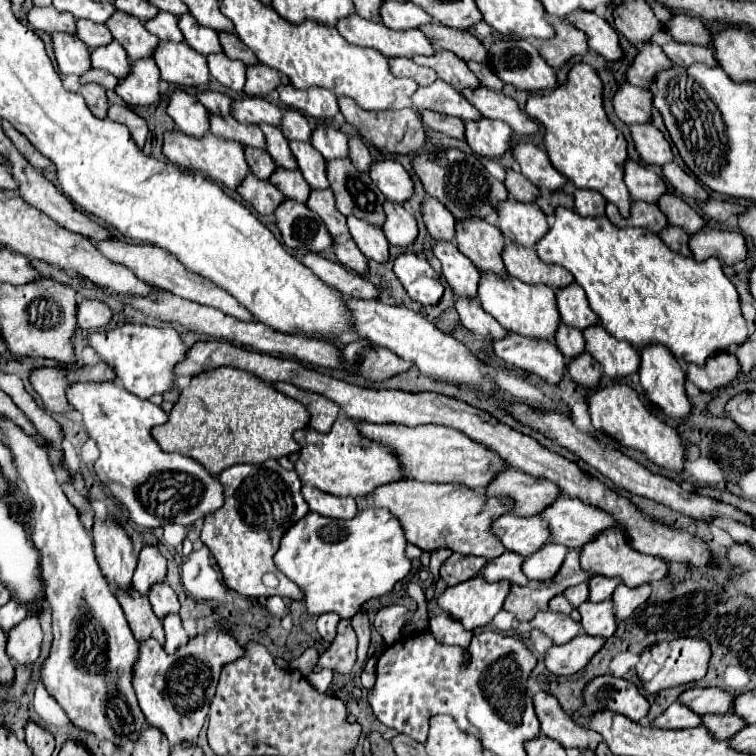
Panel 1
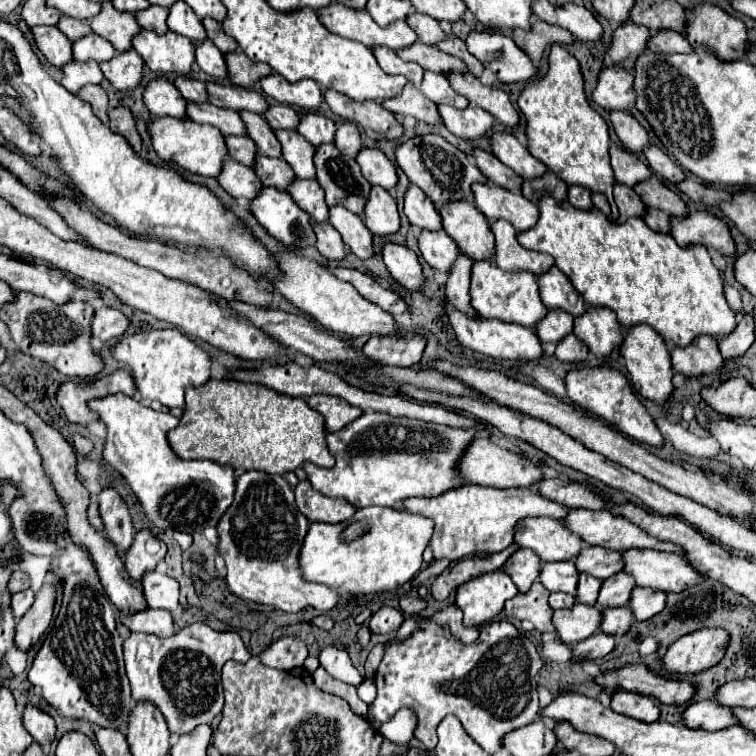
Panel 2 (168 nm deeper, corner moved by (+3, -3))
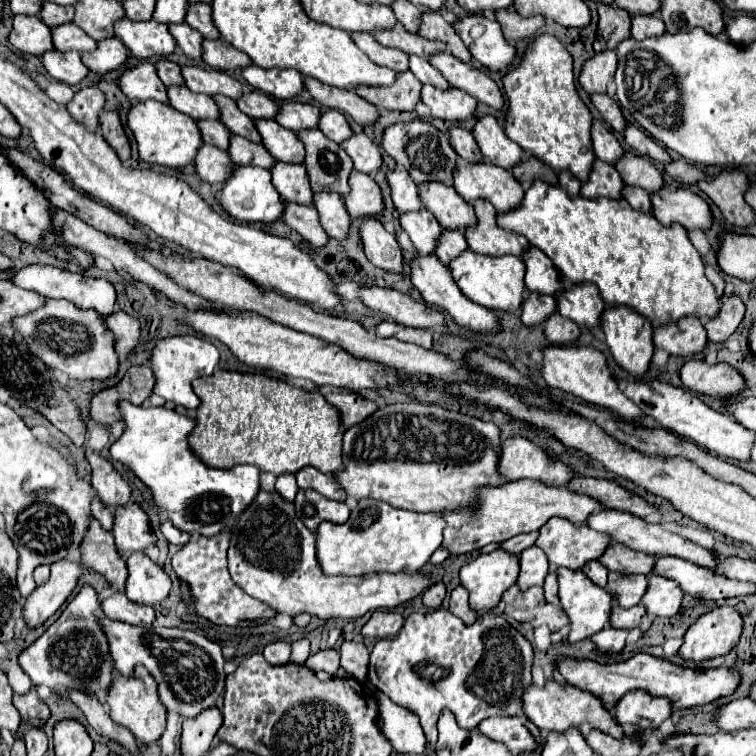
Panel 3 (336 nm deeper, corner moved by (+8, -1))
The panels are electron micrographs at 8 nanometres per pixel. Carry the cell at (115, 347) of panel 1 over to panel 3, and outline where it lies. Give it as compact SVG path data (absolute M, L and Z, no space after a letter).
M170 336L170 338L164 338L156 344L150 360L152 360L154 376L156 376L154 394L158 394L166 400L172 400L188 410L196 410L200 406L200 398L192 390L192 380L200 378L200 376L210 376L220 362L220 352L216 350L216 346L212 346L204 338Z

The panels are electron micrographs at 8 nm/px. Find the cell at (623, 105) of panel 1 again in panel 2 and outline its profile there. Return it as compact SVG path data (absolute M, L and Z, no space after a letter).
M605 68L593 92L593 100L609 112L629 112L635 106L633 74L629 70Z

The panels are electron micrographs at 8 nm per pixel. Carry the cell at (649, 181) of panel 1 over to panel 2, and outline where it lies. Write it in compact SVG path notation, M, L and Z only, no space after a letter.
M617 144L611 146L611 166L615 170L615 180L619 184L625 184L625 186L631 186L631 188L653 176L649 166L643 164L643 160L639 156L619 148Z

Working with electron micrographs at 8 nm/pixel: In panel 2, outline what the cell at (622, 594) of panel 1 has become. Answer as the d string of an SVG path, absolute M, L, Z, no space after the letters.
M633 588L629 598L629 608L637 620L647 620L659 614L665 606L665 592L653 588Z

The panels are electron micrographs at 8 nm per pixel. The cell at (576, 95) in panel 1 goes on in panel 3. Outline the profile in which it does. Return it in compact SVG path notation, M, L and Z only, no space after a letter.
M540 34L526 46L520 64L512 68L502 78L502 82L508 96L508 112L504 124L506 134L516 144L520 144L524 152L544 160L544 164L556 172L570 170L584 182L592 168L592 160L596 158L590 140L592 114L576 92L572 56L568 50L552 34Z

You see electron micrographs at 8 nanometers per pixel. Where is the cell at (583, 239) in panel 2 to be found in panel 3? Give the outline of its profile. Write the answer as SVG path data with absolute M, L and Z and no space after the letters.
M536 180L526 190L526 196L522 198L518 208L498 214L498 224L506 230L514 230L526 236L528 242L540 248L554 262L558 272L572 284L592 282L598 286L600 296L606 304L630 306L652 322L676 322L688 314L694 314L702 322L706 322L720 310L720 298L714 292L714 286L704 276L702 256L688 240L686 230L680 224L662 226L652 214L636 212L624 198L570 198L560 186L550 186Z

